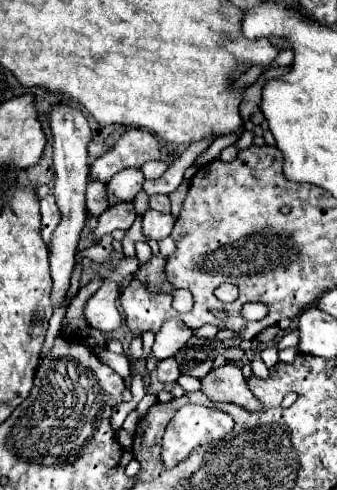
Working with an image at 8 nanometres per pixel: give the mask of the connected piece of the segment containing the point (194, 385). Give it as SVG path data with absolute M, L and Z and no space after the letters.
M182 374L179 377L177 382L186 392L198 391L200 390L201 387L200 379L188 375L184 375L184 374Z

